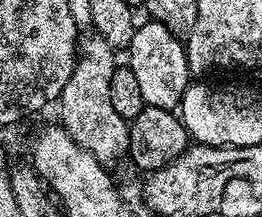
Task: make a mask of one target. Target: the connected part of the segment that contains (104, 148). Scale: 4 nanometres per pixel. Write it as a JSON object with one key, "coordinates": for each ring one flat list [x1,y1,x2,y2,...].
{"coordinates":[[87,34,80,39,79,50,81,55,76,59,75,69,65,86,65,90,59,95,57,109,61,119,61,127,67,131,73,138,73,142,80,144,97,162,104,166,111,166,114,160,119,160,128,155,127,147,129,146,129,134,131,133,128,121,123,120,122,116,117,114,112,107,112,100,109,98,110,79,113,78,113,72,117,67,116,49,111,47,105,38,97,34]]}

